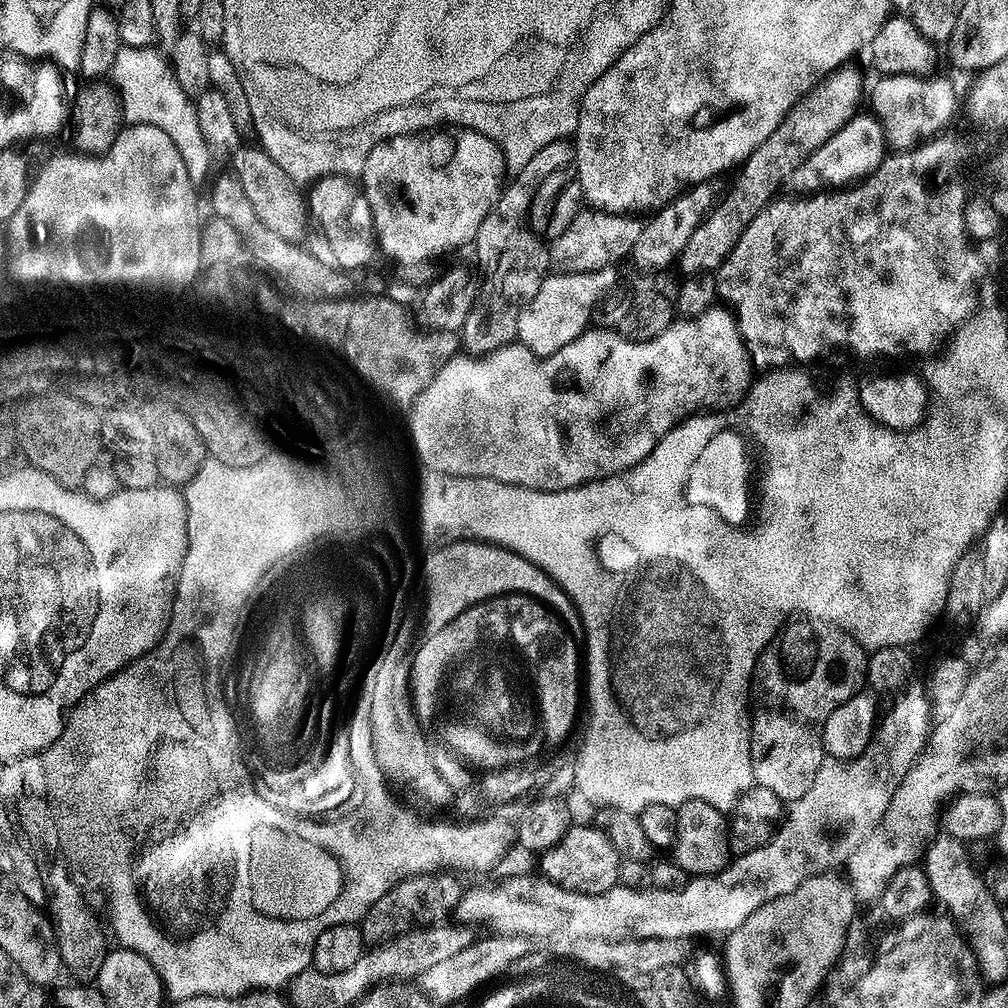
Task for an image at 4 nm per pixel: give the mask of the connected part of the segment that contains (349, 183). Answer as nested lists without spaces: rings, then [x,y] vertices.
[[[333,174],[317,179],[307,189],[306,208],[307,211],[308,208],[312,211],[317,226],[324,231],[323,239],[338,250],[341,261],[348,268],[371,265],[371,260],[378,256],[378,241],[370,202],[364,197],[363,187],[353,177]]]

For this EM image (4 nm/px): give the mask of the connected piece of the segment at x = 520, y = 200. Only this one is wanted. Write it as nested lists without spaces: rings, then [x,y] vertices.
[[[571,139],[555,140],[550,142],[550,146],[542,146],[542,150],[538,150],[538,154],[534,154],[534,158],[530,158],[530,162],[526,162],[526,166],[522,166],[522,170],[514,173],[505,183],[490,214],[482,218],[474,244],[481,248],[480,256],[486,263],[496,265],[492,273],[481,284],[479,282],[476,300],[466,317],[462,329],[465,353],[487,357],[516,340],[522,312],[550,275],[549,245],[532,231],[532,225],[528,223],[536,187],[546,182],[554,170],[569,167],[575,158],[576,149]]]

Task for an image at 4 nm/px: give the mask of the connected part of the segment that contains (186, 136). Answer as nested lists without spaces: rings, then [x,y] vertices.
[[[121,46],[118,58],[114,58],[110,80],[120,93],[123,119],[128,124],[149,124],[158,126],[158,130],[166,130],[166,134],[170,134],[171,140],[174,141],[174,146],[178,146],[182,162],[186,162],[186,170],[193,185],[200,186],[204,179],[205,183],[213,171],[211,168],[214,148],[202,134],[202,126],[198,126],[198,114],[193,97],[184,93],[182,86],[178,84],[169,57],[152,46],[147,48]]]

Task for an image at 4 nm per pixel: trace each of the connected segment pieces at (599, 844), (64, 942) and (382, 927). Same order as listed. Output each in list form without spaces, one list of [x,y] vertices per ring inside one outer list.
[[[573,826],[557,845],[546,849],[539,857],[544,880],[571,892],[600,896],[606,890],[617,887],[621,856],[614,850],[603,828],[579,828]]]
[[[53,863],[52,869],[47,869],[46,883],[48,886],[48,903],[47,911],[52,911],[52,920],[56,926],[56,940],[54,939],[54,947],[60,954],[60,963],[63,971],[68,972],[73,981],[76,982],[95,982],[98,978],[98,970],[102,970],[102,962],[108,956],[110,945],[104,941],[104,932],[100,929],[101,917],[92,912],[84,901],[84,888],[79,884],[62,865]]]
[[[448,870],[425,872],[423,876],[407,876],[398,881],[390,891],[374,906],[362,921],[362,931],[369,945],[385,944],[395,936],[426,928],[447,921],[456,911],[456,907],[466,895],[466,888],[460,885],[459,875]]]

